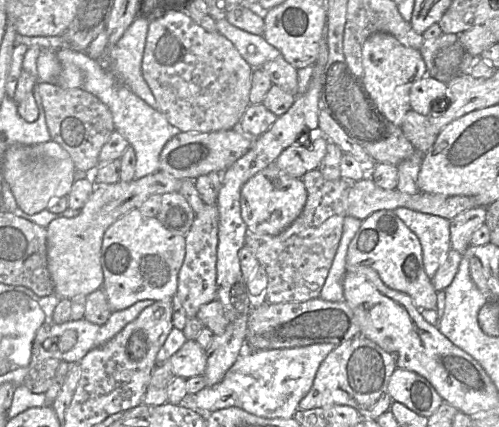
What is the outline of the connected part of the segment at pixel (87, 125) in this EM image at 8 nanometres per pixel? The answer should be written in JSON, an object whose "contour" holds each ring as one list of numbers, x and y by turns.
{"contour":[[37,82,51,140,70,155,76,170,96,170,104,144,115,130,108,107,82,88,65,89,56,83]]}

